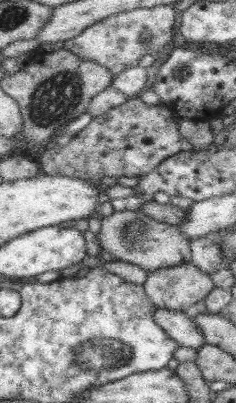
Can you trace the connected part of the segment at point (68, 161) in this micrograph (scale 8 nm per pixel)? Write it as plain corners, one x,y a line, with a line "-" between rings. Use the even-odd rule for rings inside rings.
139,96
126,99
124,104
112,108
92,121
66,146
51,144
37,162
40,170
50,176
102,179
104,176
137,176
148,174
166,157
179,153
180,136
176,118
162,105
148,106

